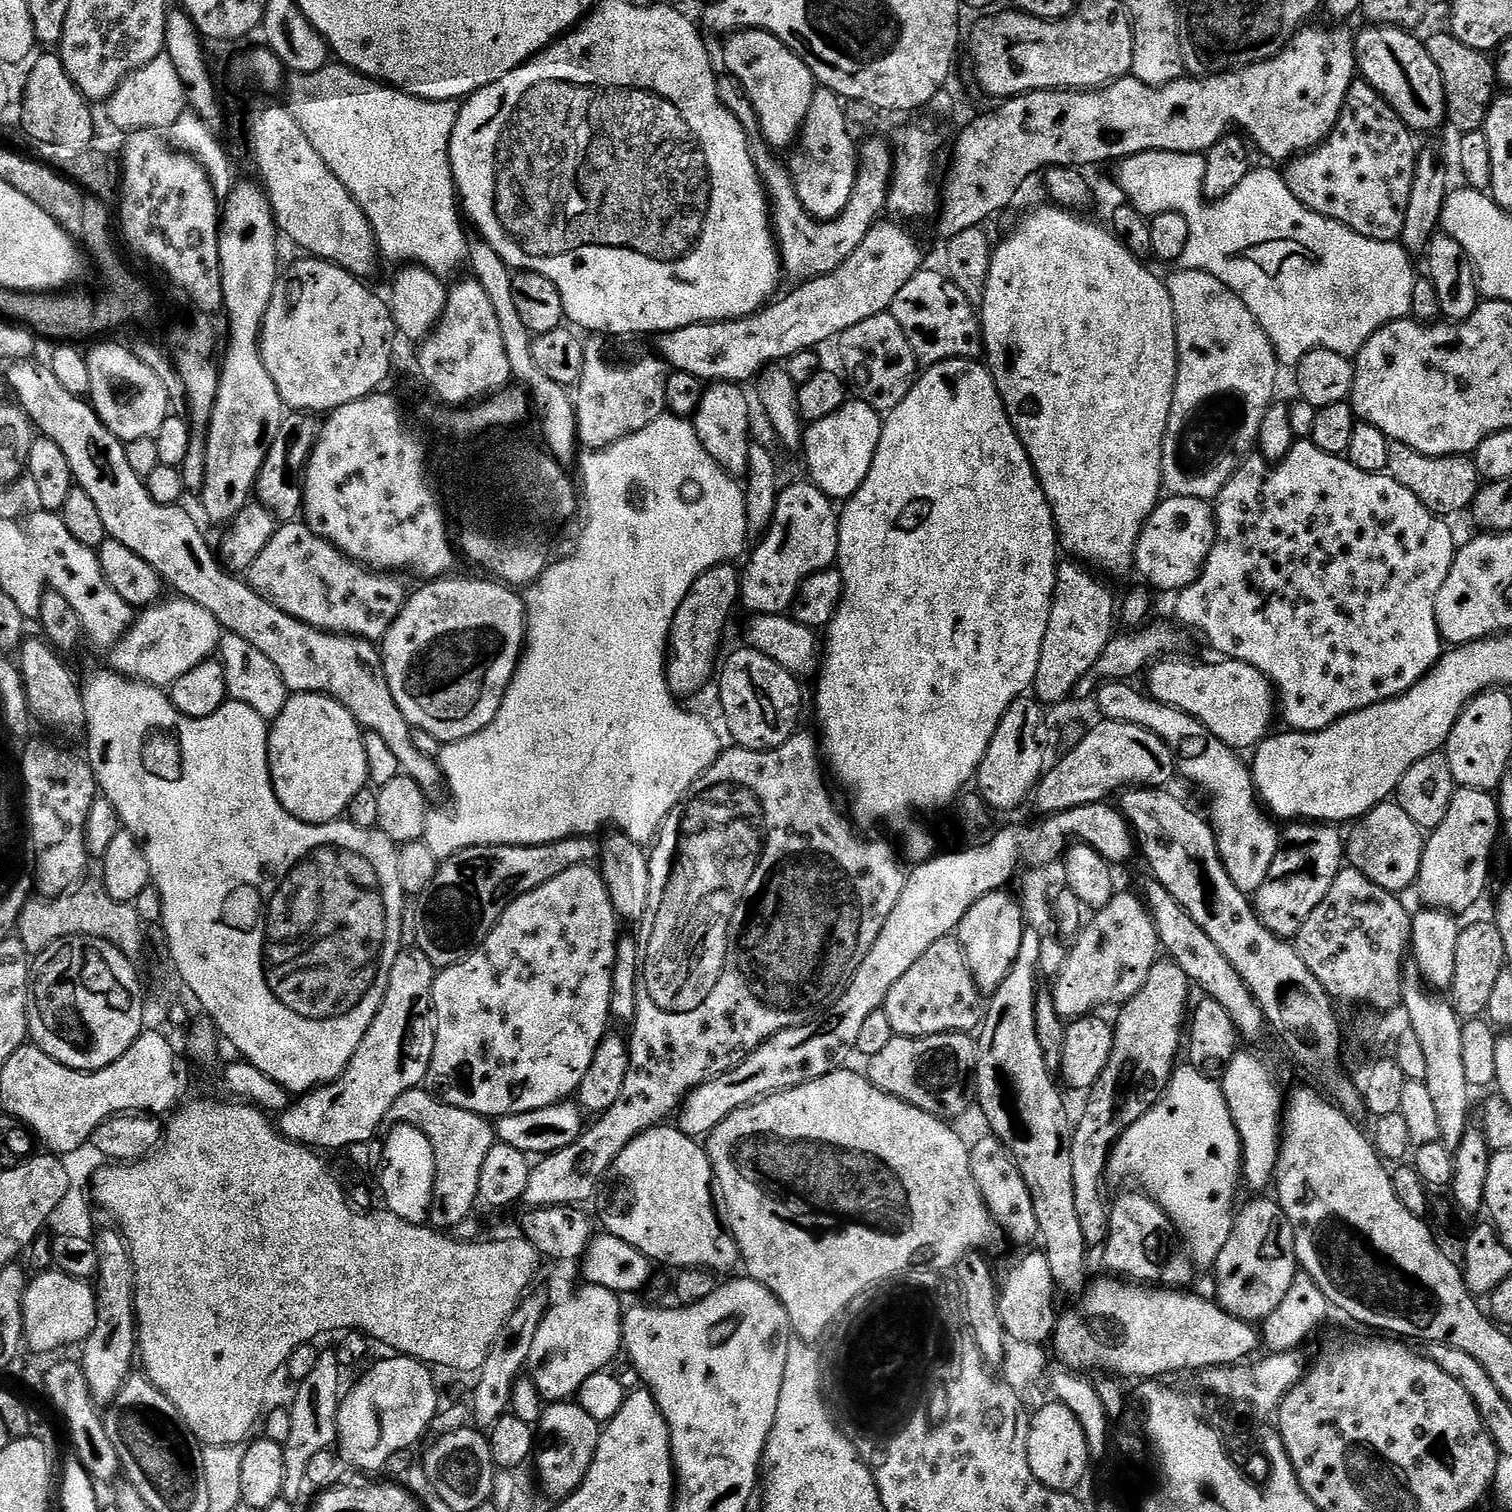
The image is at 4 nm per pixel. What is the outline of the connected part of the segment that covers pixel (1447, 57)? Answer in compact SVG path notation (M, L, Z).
M1447 31L1436 32L1427 37L1426 47L1434 58L1438 70L1442 74L1444 93L1447 95L1446 116L1461 133L1474 132L1484 127L1488 109L1497 95L1498 68L1495 63L1488 61L1489 57L1477 48L1466 46Z

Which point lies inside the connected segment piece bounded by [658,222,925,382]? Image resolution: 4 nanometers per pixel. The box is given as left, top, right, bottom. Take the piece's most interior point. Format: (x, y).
(821, 308)

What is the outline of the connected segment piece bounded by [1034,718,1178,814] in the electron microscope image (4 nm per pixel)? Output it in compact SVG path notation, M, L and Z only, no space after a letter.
M1104 718L1101 721L1089 727L1082 742L1071 745L1068 753L1045 772L1034 793L1041 813L1065 812L1083 804L1098 804L1107 801L1111 792L1119 793L1131 786L1162 786L1178 772L1177 753L1158 738L1158 734L1125 720Z

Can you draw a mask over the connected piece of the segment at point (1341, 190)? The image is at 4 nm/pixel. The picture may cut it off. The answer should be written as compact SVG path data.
M1356 78L1335 130L1324 143L1296 156L1287 165L1286 179L1292 191L1320 215L1343 220L1366 236L1396 240L1404 231L1414 187L1416 136L1381 93L1367 80Z

